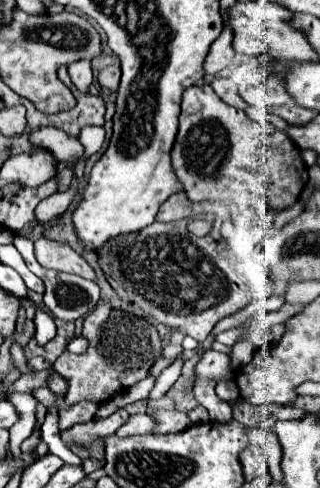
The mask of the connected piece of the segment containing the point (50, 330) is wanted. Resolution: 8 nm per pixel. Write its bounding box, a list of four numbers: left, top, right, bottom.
[35,309,57,347]

